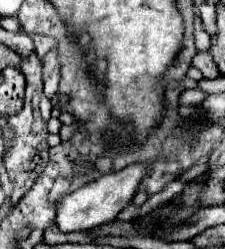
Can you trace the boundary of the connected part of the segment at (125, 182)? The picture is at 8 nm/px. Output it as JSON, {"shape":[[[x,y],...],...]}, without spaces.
{"shape":[[[130,164],[120,172],[106,174],[106,176],[82,186],[82,188],[66,194],[64,198],[60,198],[56,202],[56,226],[62,232],[80,232],[80,230],[88,232],[96,226],[112,222],[116,218],[116,214],[132,202],[132,196],[136,194],[136,188],[138,188],[138,182],[144,174],[146,174],[144,166]]]}

